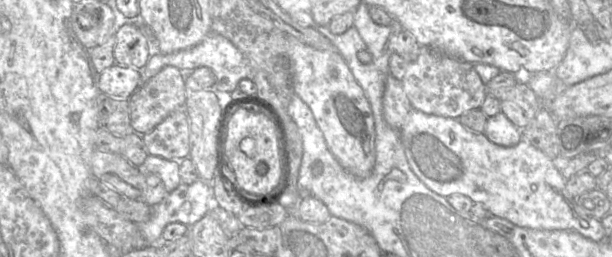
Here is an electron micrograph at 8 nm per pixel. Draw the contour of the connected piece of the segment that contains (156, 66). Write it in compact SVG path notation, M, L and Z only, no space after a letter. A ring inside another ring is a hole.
M212 33L207 35L200 43L188 49L170 54L153 52L144 68L140 70L141 84L155 76L166 66L174 66L184 73L189 73L198 67L208 67L215 74L216 83L214 90L218 92L231 93L236 87L238 87L238 83L241 79L247 78L253 80L255 75L255 70L249 60L230 40L222 35Z

